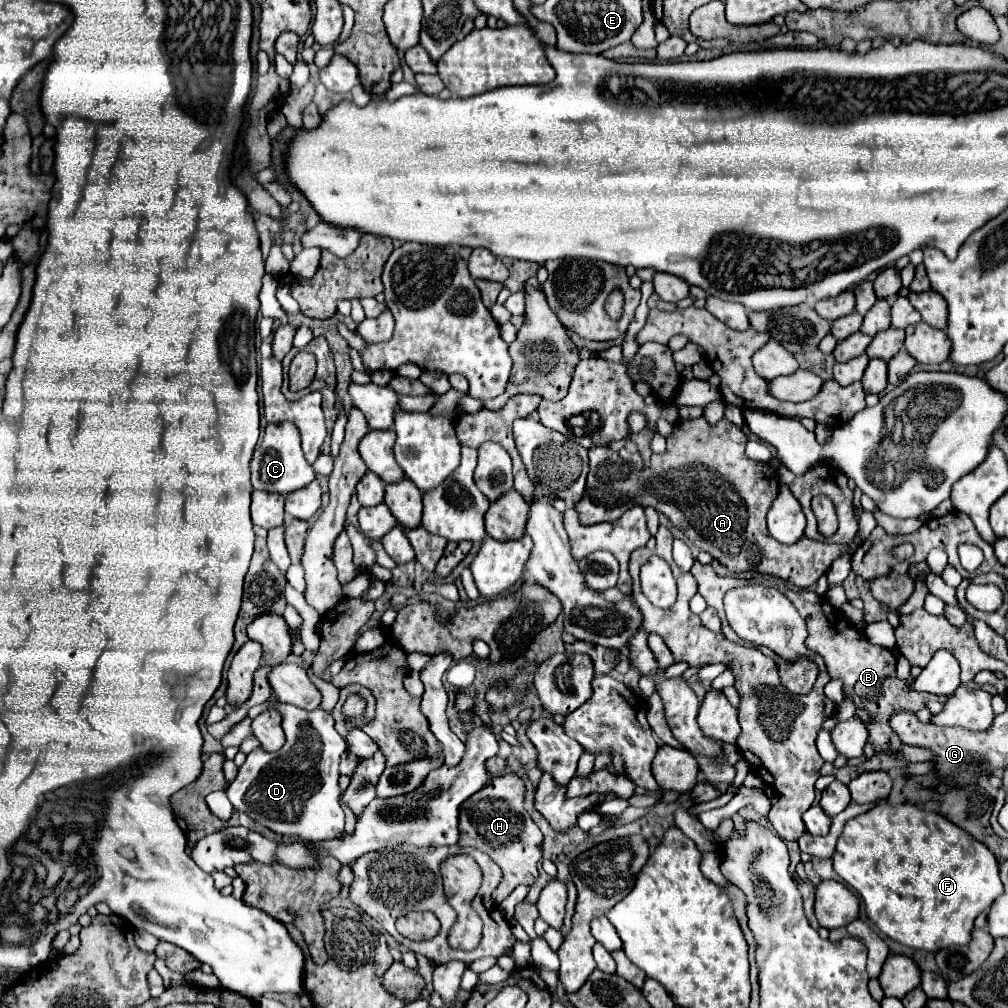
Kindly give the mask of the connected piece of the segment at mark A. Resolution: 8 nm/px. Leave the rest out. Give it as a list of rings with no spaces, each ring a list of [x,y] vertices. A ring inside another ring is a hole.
[[[706,418],[696,420],[680,420],[674,424],[674,432],[666,438],[668,446],[664,454],[652,454],[652,462],[646,470],[636,470],[630,462],[622,460],[618,452],[606,446],[592,446],[590,448],[590,472],[586,482],[584,498],[574,506],[582,524],[598,524],[598,522],[614,522],[632,506],[652,506],[654,510],[662,512],[672,526],[682,530],[688,540],[700,550],[712,554],[720,564],[724,564],[730,572],[762,572],[770,576],[778,576],[800,590],[806,590],[818,582],[822,574],[828,572],[832,562],[842,556],[850,554],[846,544],[824,544],[810,538],[800,538],[800,542],[792,546],[784,546],[776,542],[768,528],[766,528],[766,512],[770,510],[776,494],[778,494],[778,470],[768,462],[754,462],[746,456],[746,434],[728,422],[726,418],[716,422],[714,426],[706,422]]]

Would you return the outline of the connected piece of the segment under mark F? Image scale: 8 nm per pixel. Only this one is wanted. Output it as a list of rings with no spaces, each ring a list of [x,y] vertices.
[[[880,804],[846,822],[832,858],[836,874],[856,890],[864,900],[868,918],[888,938],[926,952],[938,952],[948,946],[966,946],[976,916],[990,908],[990,904],[1002,894],[996,856],[940,814],[922,812],[916,806],[898,814],[896,808],[898,806]]]

